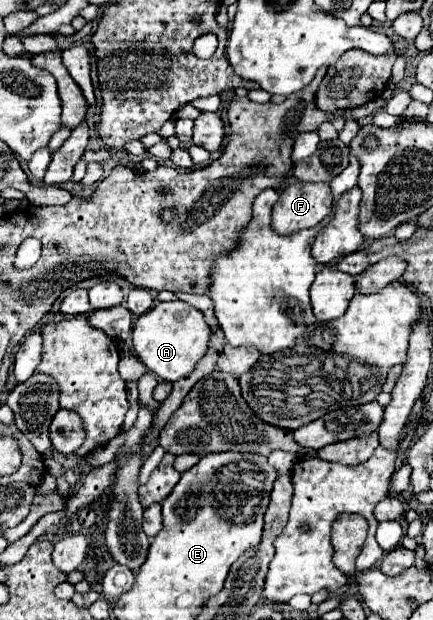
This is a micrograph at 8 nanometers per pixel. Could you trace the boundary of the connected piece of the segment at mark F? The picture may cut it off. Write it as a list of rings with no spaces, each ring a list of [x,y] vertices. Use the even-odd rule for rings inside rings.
[[[293,182],[273,206],[273,228],[277,234],[293,234],[317,226],[331,212],[331,188],[325,182]]]

